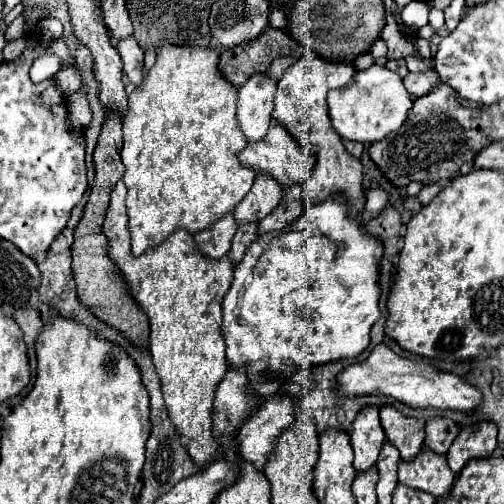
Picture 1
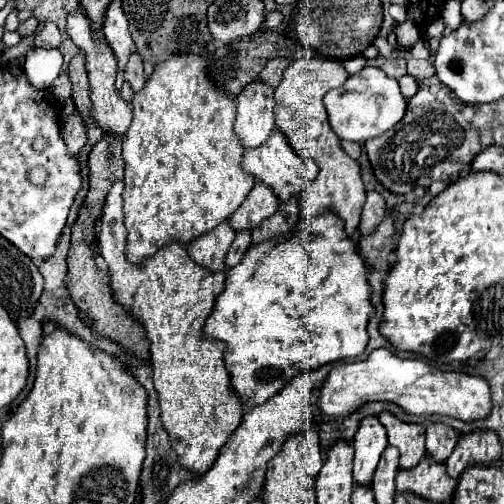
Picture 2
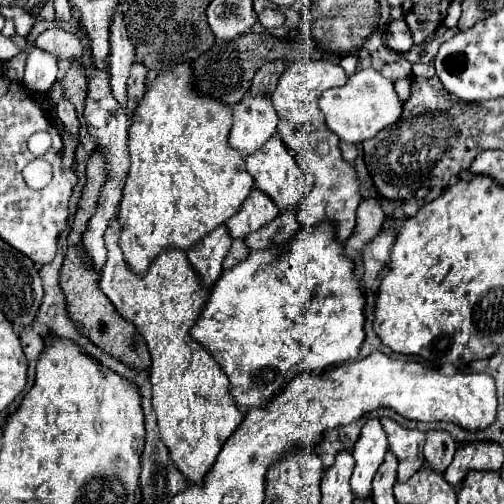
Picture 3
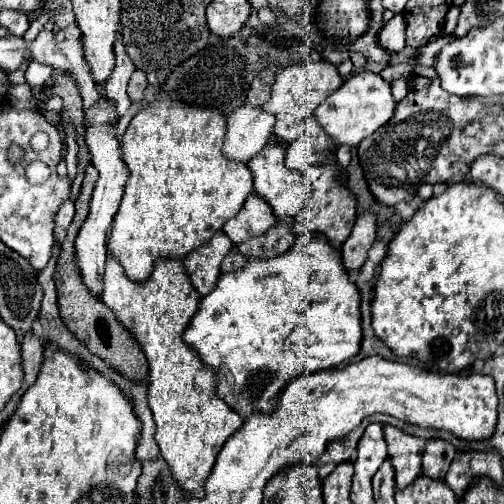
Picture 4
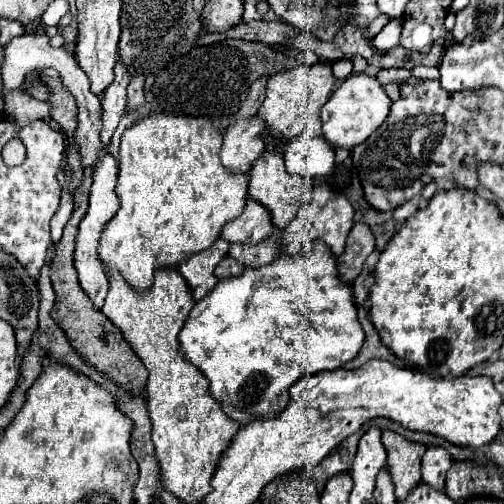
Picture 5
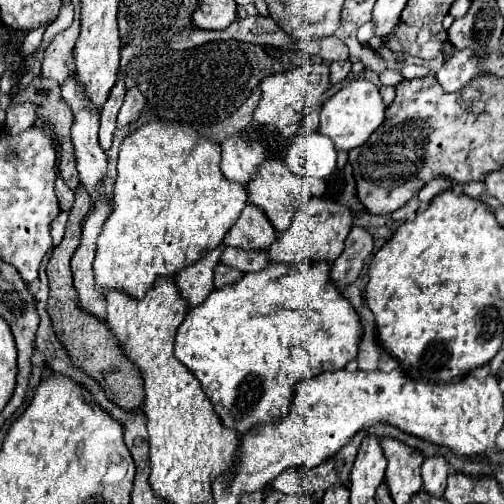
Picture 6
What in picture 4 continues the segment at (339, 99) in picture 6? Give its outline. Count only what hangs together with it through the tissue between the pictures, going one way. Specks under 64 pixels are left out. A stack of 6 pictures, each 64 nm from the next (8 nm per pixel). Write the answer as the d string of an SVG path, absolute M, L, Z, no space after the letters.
M372 72L352 74L336 92L332 92L326 102L316 110L316 118L322 124L324 132L336 142L346 146L358 146L366 136L374 134L382 124L394 116L396 100L392 98L390 84Z

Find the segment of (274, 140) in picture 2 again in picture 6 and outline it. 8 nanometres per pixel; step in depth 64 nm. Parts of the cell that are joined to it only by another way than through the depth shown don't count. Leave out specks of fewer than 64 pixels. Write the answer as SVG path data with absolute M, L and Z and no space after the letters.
M266 160L266 162L262 162L258 174L248 184L248 202L258 206L278 232L284 232L284 230L290 228L290 222L292 222L296 210L308 198L310 198L308 180L304 180L302 176L292 176L292 172L288 172L288 168L280 160Z

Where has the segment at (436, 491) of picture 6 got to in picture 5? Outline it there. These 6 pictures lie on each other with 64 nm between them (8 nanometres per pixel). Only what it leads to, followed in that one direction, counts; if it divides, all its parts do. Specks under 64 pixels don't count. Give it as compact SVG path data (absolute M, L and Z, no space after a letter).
M430 446L422 458L422 482L434 490L444 490L446 472L452 466L452 458L446 448Z

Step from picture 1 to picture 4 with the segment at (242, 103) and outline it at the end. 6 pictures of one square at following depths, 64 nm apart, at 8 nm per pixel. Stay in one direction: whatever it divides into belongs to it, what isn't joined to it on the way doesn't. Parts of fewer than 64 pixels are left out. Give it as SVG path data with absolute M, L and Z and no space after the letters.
M244 104L228 116L228 132L224 138L222 154L228 160L248 164L248 160L266 146L266 140L272 134L272 126L272 114L264 112L262 108Z

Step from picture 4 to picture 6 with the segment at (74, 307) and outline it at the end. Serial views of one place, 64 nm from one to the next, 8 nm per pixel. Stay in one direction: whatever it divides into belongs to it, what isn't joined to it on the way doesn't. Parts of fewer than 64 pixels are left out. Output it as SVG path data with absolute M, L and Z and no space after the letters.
M84 186L76 188L76 200L74 206L70 210L68 216L68 224L66 224L66 234L64 240L60 242L60 246L54 248L50 260L48 260L48 282L50 282L50 296L48 296L48 314L52 320L52 328L60 340L60 344L64 344L72 364L80 370L84 370L88 376L92 376L106 392L108 398L118 404L124 410L140 410L142 402L144 402L144 390L142 390L142 378L140 372L136 370L136 366L124 356L124 352L120 350L120 346L116 344L114 334L110 332L110 328L92 318L90 314L86 314L84 310L80 310L78 300L76 300L76 292L72 288L72 270L70 270L70 258L72 252L78 246L80 234L82 234L82 220L90 210L90 194Z

